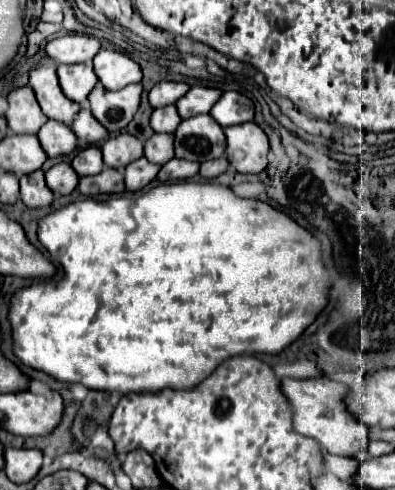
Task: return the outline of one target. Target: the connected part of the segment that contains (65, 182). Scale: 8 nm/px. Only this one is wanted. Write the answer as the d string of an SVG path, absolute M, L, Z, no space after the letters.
M57 163L45 173L45 181L53 193L69 195L79 181L79 175L73 171L69 163Z

